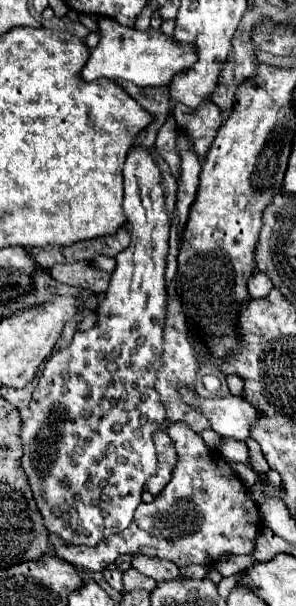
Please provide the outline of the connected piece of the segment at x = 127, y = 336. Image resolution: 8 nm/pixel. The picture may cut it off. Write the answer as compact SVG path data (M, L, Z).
M133 148L127 156L125 168L123 168L123 178L125 178L125 198L123 198L123 210L127 216L127 228L131 232L131 244L127 250L117 254L117 268L111 274L111 284L105 292L105 298L101 300L99 308L97 308L97 316L99 322L95 324L95 328L87 330L87 332L77 332L73 342L55 352L47 362L45 362L45 370L39 376L39 386L33 392L33 400L31 400L31 418L23 424L21 430L21 444L23 444L23 468L25 474L29 478L33 496L37 500L39 512L43 514L45 526L49 532L57 532L65 542L69 544L85 544L85 546L93 546L99 540L103 540L105 536L111 536L113 532L121 532L125 530L131 522L133 522L133 514L137 510L137 506L141 504L141 492L145 490L145 480L149 476L153 476L153 472L157 470L157 456L155 456L155 448L153 448L153 432L157 432L161 428L161 424L165 422L165 408L161 408L161 400L157 396L157 390L153 388L153 380L157 378L157 370L161 368L161 356L163 356L163 322L165 322L165 304L167 304L167 290L165 290L165 266L167 266L167 254L169 254L169 216L165 212L165 196L163 196L163 188L161 188L161 172L159 166L153 162L151 150L147 148Z

